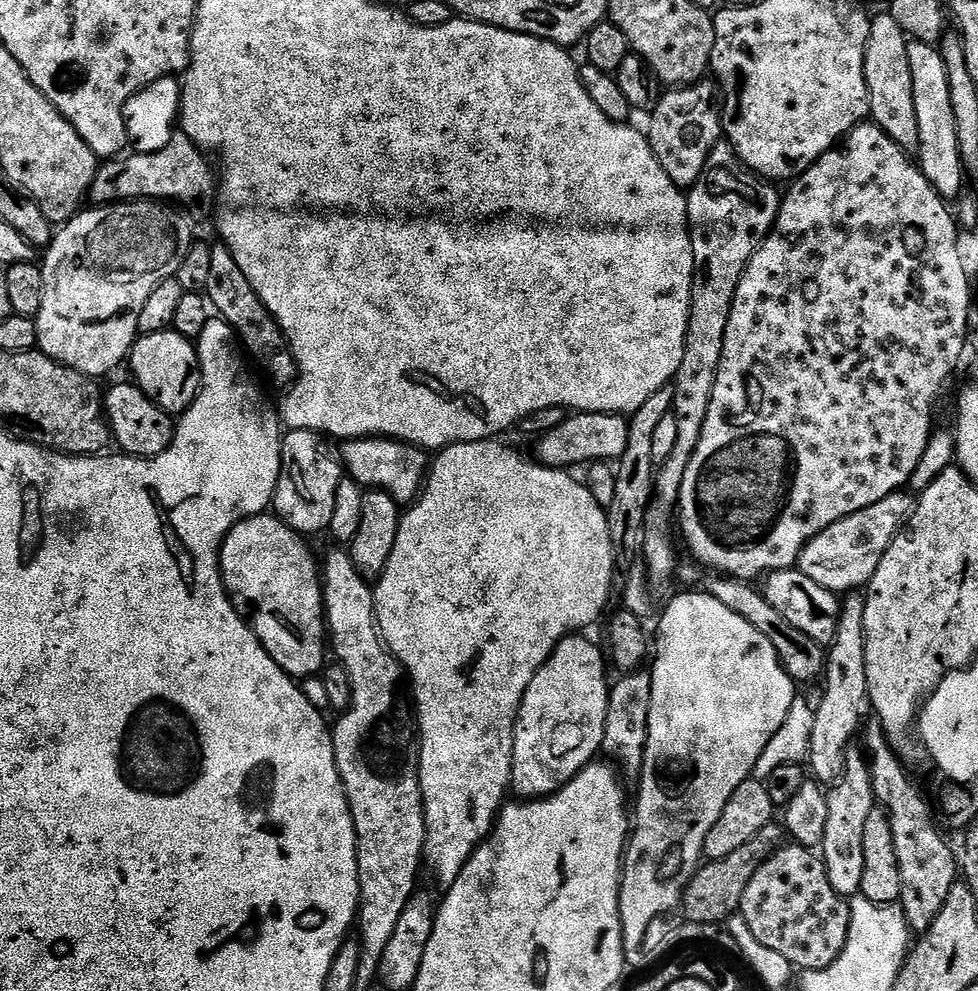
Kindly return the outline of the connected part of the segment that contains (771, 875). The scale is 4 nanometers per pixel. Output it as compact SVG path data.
M795 842L779 848L771 860L762 862L762 867L750 878L750 886L746 886L746 894L742 894L739 916L746 918L746 926L769 950L776 951L786 957L793 969L804 972L817 972L829 968L838 954L846 946L846 938L850 934L850 910L848 900L838 895L834 886L830 886L830 878L826 878L826 866L823 859L813 849L803 848Z

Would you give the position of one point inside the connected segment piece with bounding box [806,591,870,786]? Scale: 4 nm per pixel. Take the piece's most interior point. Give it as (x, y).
(844, 695)

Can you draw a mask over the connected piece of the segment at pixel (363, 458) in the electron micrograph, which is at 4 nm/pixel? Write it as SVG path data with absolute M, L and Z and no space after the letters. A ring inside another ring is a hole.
M366 436L362 440L343 441L342 463L345 473L365 489L386 492L395 498L397 504L408 506L419 497L426 483L430 456L425 449L404 444L401 440Z

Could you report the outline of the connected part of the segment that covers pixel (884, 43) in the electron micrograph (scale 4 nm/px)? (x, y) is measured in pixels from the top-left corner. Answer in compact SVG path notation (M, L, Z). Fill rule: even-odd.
M891 11L872 16L870 38L866 42L864 73L868 87L868 110L871 123L878 125L902 150L915 153L918 147L918 118L914 111L914 81L910 79L910 38L894 22Z

